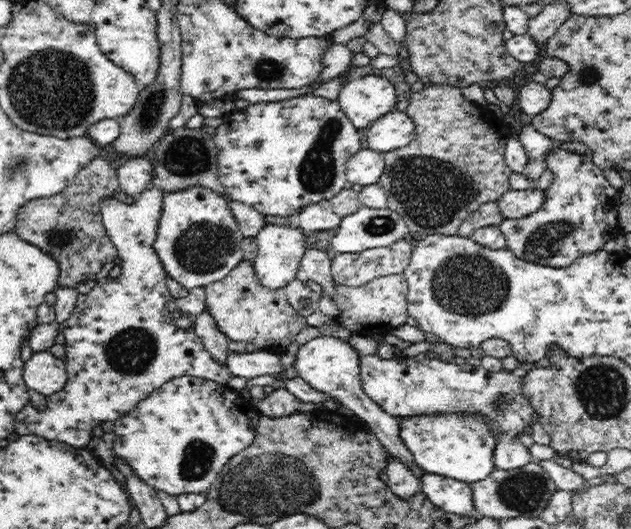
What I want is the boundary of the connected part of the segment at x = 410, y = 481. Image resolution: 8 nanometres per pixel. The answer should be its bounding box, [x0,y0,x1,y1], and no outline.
[386,454,422,503]

